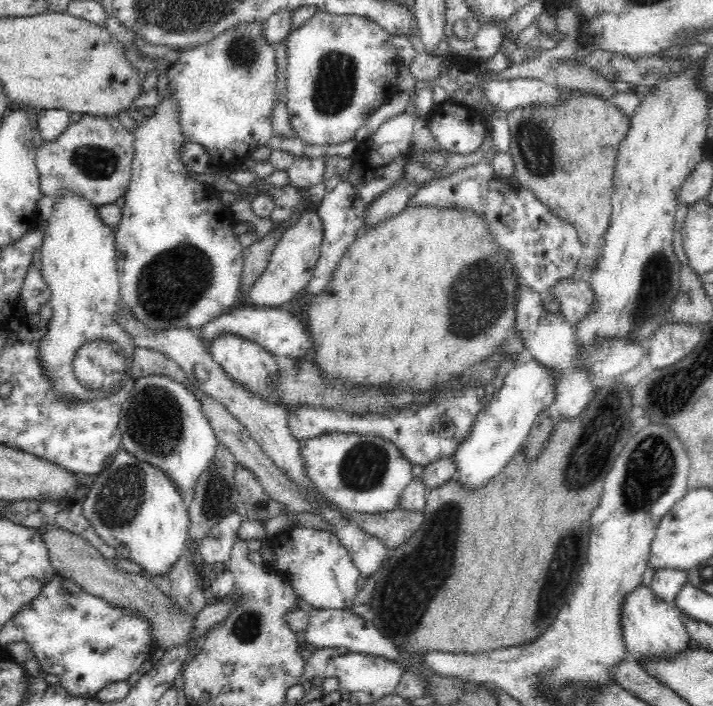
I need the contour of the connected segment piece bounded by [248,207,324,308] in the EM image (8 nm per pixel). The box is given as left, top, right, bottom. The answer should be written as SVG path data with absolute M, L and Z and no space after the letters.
M314 207L298 212L286 225L282 236L268 259L265 271L255 280L248 295L257 307L280 308L294 300L313 277L315 264L320 256L324 227Z

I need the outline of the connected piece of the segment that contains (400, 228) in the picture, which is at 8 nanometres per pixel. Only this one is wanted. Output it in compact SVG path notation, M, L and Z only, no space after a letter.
M408 203L405 209L392 219L379 222L366 232L360 232L344 252L326 288L310 302L307 328L314 343L314 352L311 353L310 358L320 367L324 375L356 387L374 387L380 391L404 387L410 391L423 391L436 385L440 386L448 379L462 374L466 369L478 365L512 334L516 324L514 312L516 312L518 284L519 274L512 263L512 255L508 251L502 251L500 245L494 243L488 231L488 221L480 217L476 211Z

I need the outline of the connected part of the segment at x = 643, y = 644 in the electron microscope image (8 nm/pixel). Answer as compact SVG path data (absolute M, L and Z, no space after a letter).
M638 585L630 592L626 604L622 606L621 631L627 654L641 663L652 657L671 657L690 647L693 643L683 625L682 616L675 606L661 600L650 587Z

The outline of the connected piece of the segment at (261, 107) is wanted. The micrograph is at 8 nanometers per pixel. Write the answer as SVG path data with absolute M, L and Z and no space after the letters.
M260 21L235 24L210 42L186 49L168 69L168 93L178 102L178 119L183 138L185 142L202 144L214 170L234 167L260 146L269 144L269 140L274 137L271 117L277 98L278 67L275 47L266 42L262 30L264 23Z

